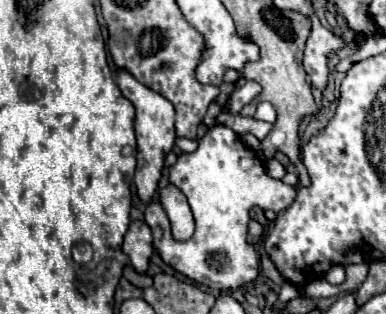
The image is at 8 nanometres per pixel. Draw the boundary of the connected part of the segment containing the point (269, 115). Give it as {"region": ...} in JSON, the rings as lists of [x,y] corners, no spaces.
{"region":[[[260,102],[254,118],[256,118],[256,120],[264,120],[264,122],[274,122],[274,120],[276,120],[276,110],[274,110],[272,104],[268,104],[268,102]]]}

